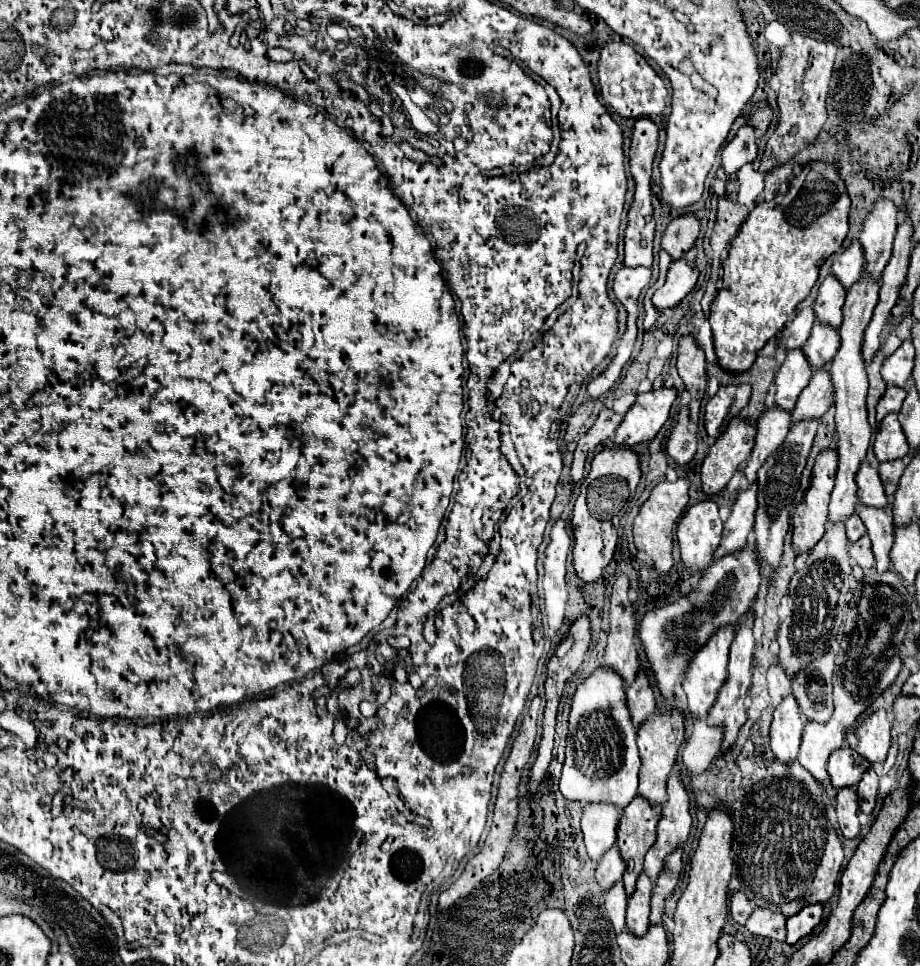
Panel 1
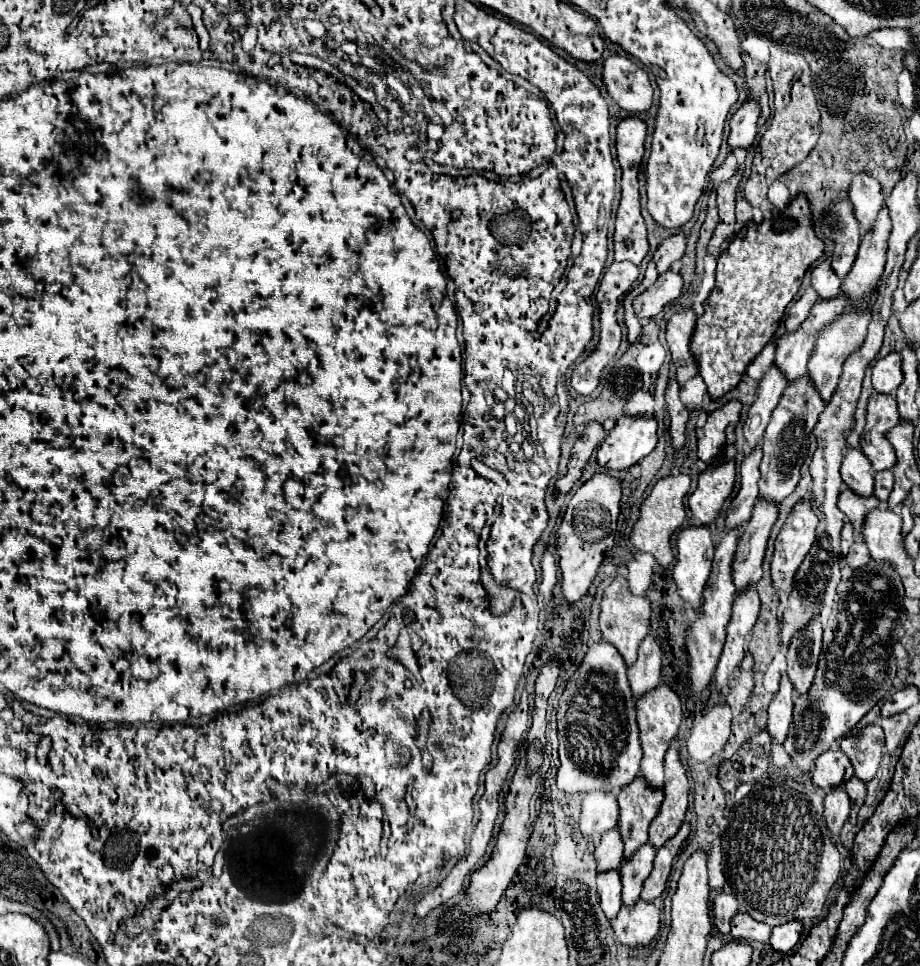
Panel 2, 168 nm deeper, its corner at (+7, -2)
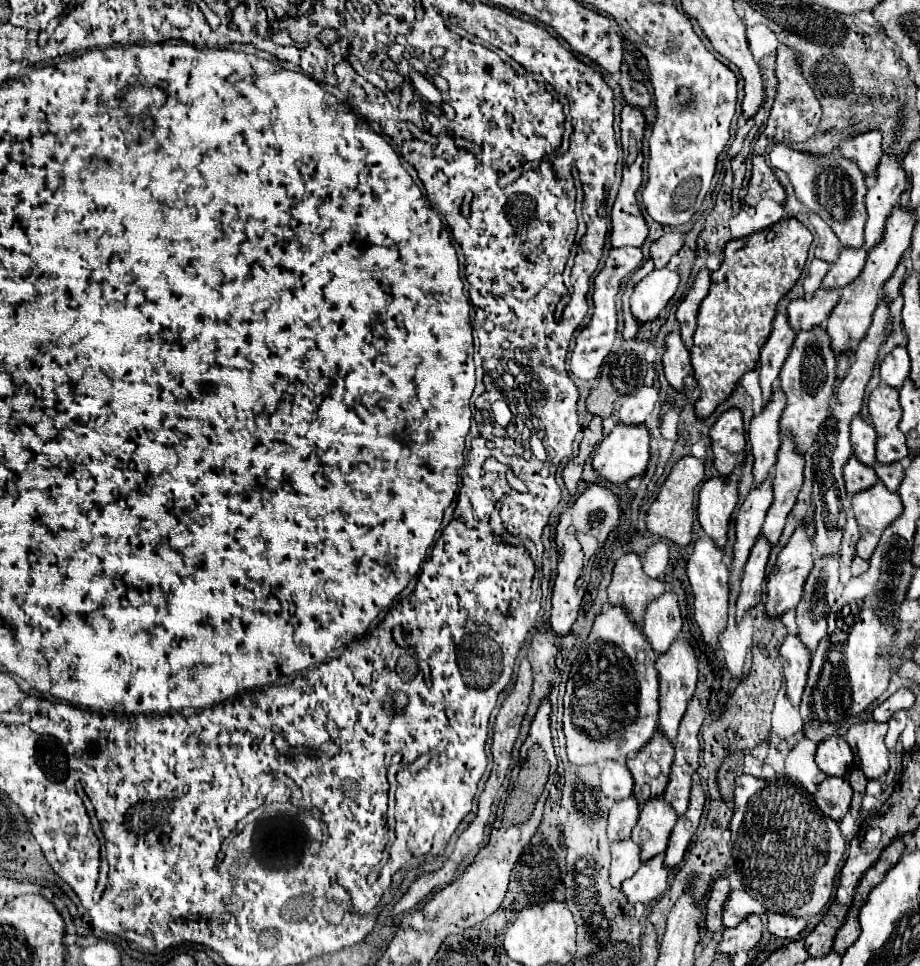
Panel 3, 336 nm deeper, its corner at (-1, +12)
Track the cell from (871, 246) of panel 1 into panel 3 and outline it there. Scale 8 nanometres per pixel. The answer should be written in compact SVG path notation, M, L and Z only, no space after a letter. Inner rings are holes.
M868 130L864 134L842 140L840 152L846 158L856 160L860 170L864 174L872 176L872 170L876 170L876 158L880 158L880 154L882 154L880 142L882 142L882 132L880 130Z

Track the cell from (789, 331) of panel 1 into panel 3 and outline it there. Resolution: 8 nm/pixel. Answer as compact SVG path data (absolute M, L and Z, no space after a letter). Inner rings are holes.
M814 258L812 262L810 262L810 266L808 266L808 272L806 272L806 276L804 276L804 296L812 296L812 292L816 292L818 288L820 288L820 284L822 284L822 278L824 278L824 274L828 272L828 262L826 260L818 260L818 258Z

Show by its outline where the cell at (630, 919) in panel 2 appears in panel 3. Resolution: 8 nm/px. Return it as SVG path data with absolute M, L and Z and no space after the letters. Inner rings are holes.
M658 854L650 860L646 860L632 878L622 882L622 890L628 898L628 902L650 904L658 896L664 894L664 890L668 886L668 882L666 882L668 880L668 868L664 864L664 856L666 854Z

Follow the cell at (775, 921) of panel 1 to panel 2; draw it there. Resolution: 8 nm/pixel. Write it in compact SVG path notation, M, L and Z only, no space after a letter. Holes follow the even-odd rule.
M738 912L732 918L732 930L730 930L732 938L736 940L744 940L744 942L768 942L772 936L772 928L764 922L756 922L752 916L748 916L746 912Z

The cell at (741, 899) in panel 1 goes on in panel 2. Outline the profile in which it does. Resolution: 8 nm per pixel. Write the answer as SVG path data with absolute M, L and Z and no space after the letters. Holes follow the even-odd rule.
M718 894L714 900L714 926L720 934L730 934L730 920L740 910L736 898L732 894Z

